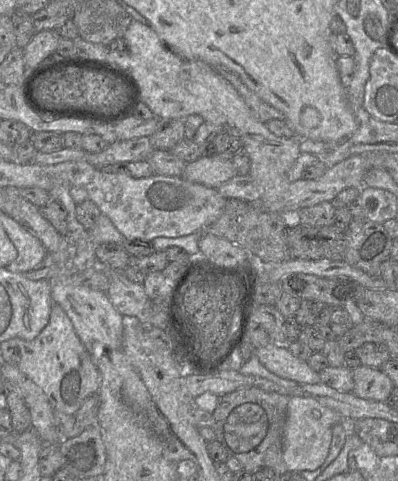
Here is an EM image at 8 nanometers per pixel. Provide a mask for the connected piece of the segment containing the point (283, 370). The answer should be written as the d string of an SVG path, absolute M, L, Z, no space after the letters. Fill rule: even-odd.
M270 341L267 345L256 349L255 354L266 369L281 378L298 384L321 383L319 373L314 371L307 361L295 357L278 343Z

